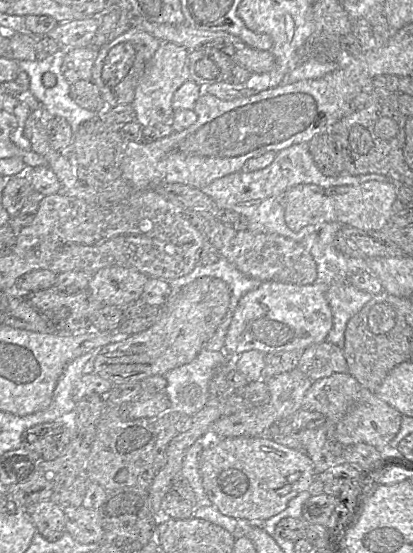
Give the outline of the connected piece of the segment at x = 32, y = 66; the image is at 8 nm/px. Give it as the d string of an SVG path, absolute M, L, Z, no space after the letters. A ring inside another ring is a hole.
M60 49L42 61L21 60L18 64L20 70L29 75L29 90L40 102L42 111L46 115L65 118L75 132L83 122L101 112L82 108L70 97L71 84L61 72L66 50ZM46 72L56 76L56 84L53 87L46 87L43 84L42 78Z

